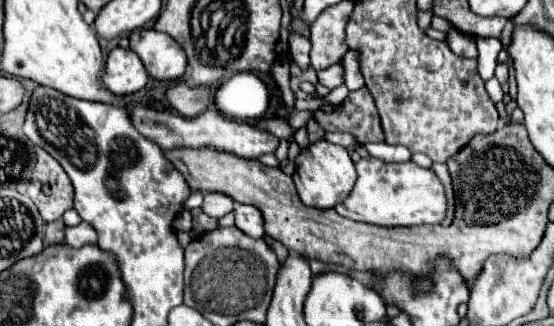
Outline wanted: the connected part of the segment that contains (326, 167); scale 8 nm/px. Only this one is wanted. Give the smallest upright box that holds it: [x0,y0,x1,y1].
[294,140,356,208]

